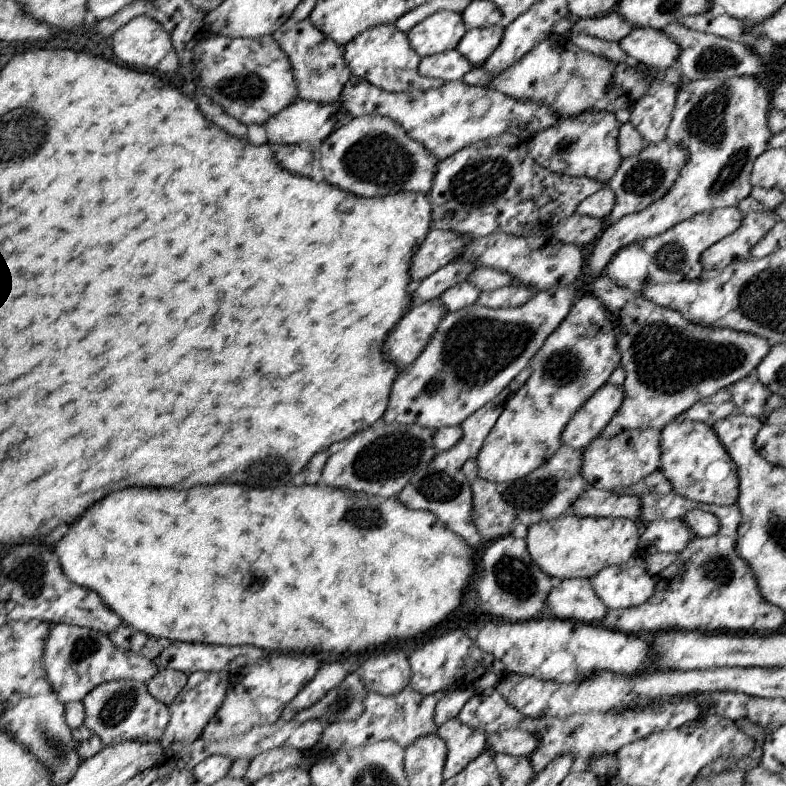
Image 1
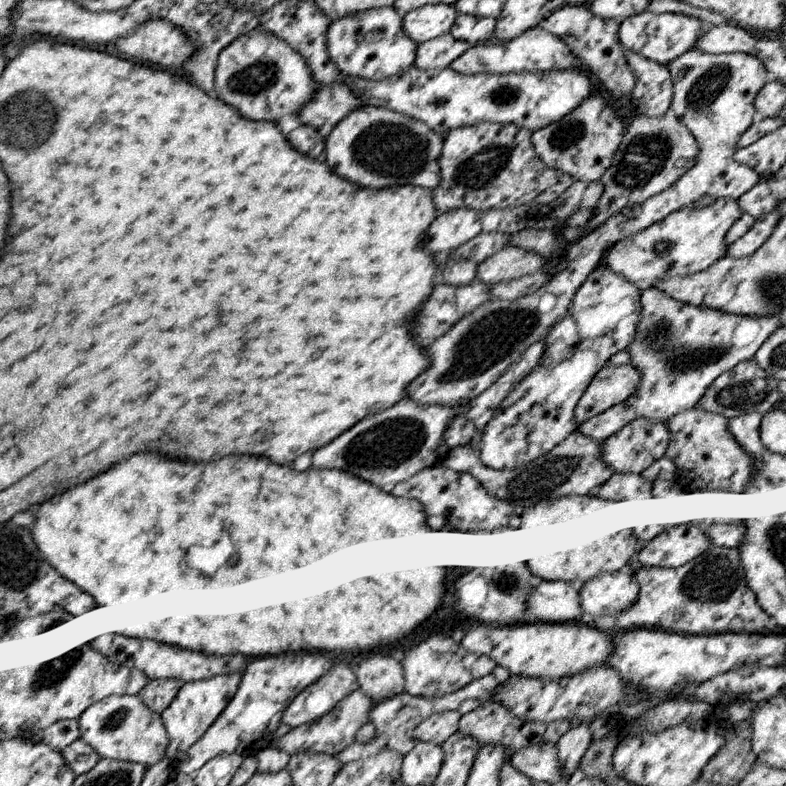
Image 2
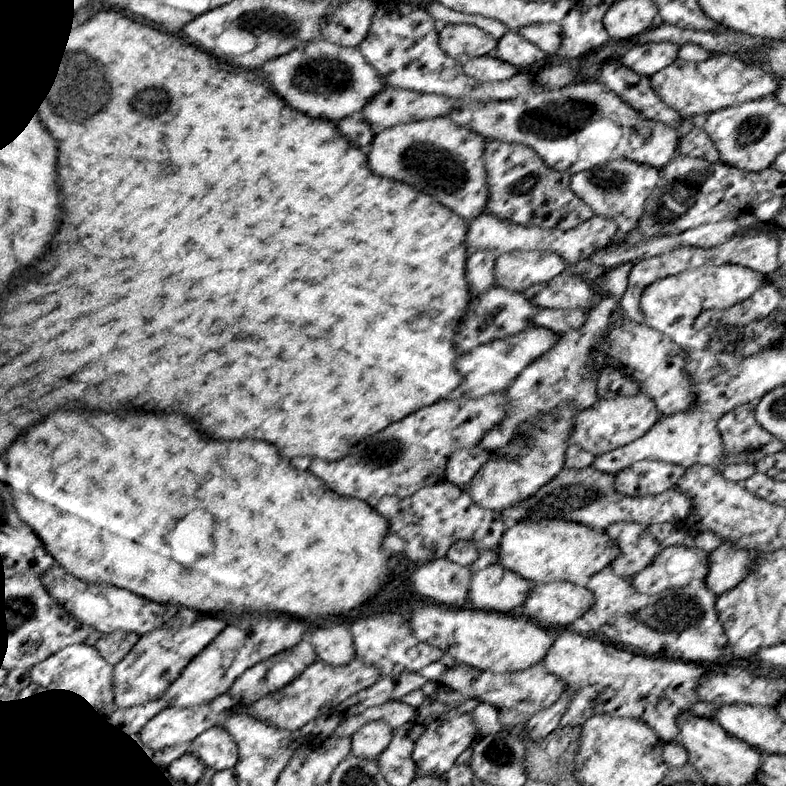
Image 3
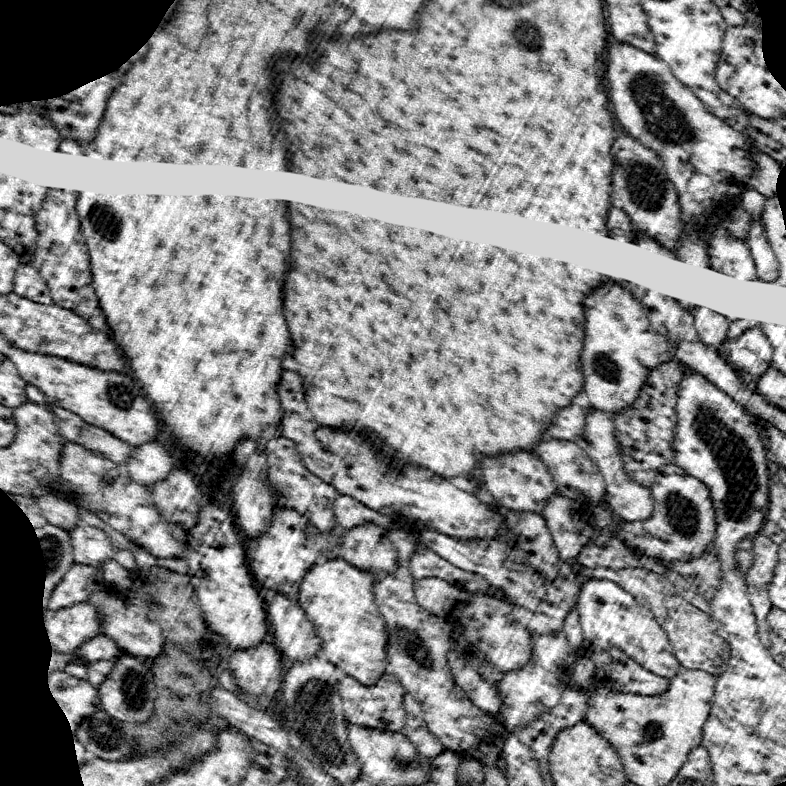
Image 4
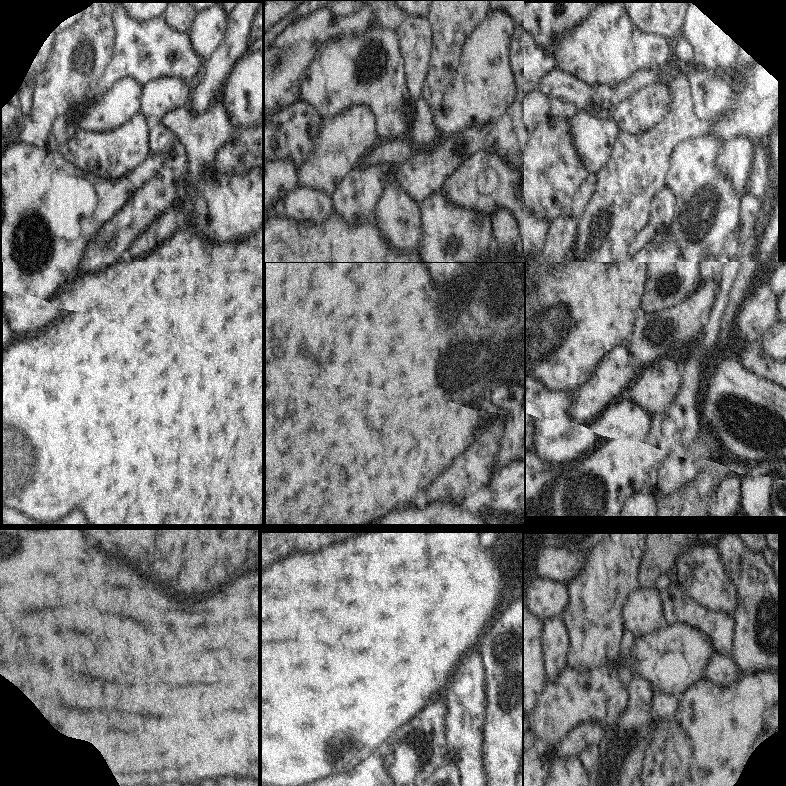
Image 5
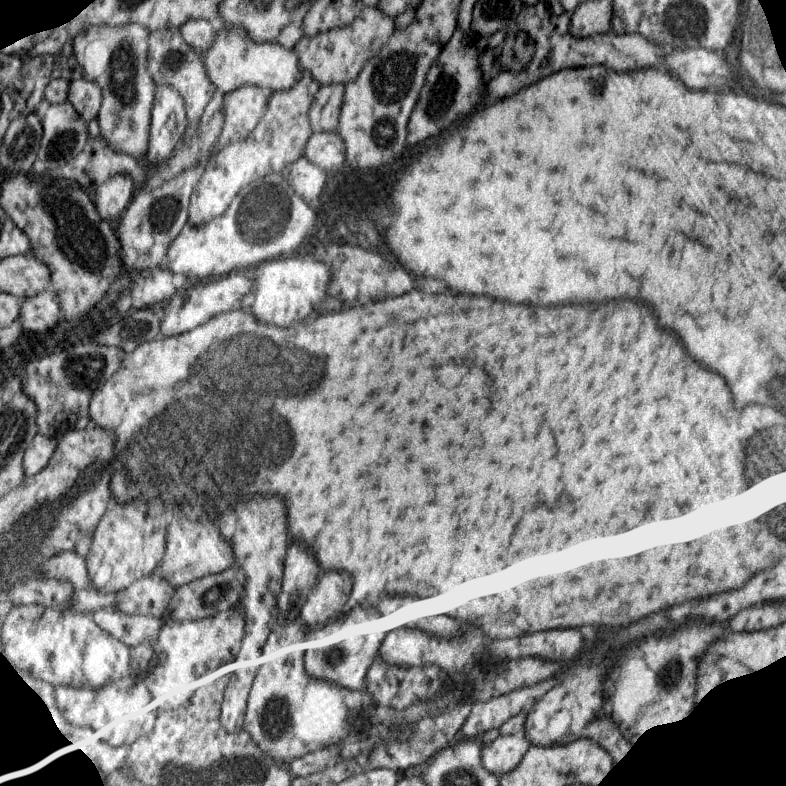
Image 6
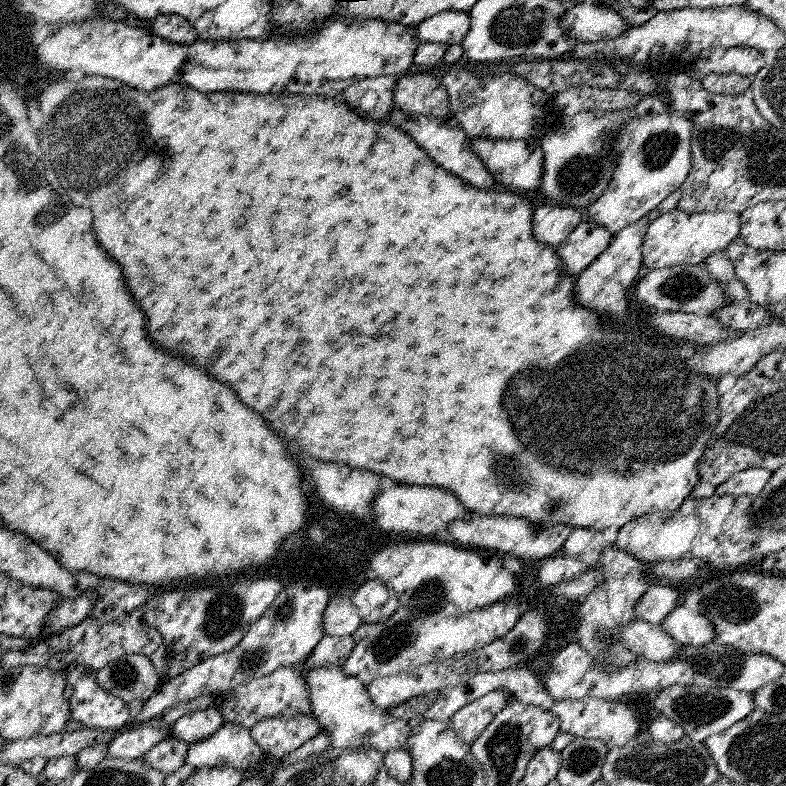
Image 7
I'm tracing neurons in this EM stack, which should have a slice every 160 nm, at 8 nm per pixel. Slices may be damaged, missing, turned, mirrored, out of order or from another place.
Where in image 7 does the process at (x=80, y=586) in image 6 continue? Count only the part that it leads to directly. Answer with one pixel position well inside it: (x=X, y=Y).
(x=779, y=365)

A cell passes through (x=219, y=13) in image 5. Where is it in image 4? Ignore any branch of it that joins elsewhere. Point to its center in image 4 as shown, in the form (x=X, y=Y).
(x=778, y=389)

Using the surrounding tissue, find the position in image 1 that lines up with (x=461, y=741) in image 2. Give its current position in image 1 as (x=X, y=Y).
(x=458, y=725)

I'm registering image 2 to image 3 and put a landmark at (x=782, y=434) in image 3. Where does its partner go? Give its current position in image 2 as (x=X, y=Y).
(x=782, y=375)

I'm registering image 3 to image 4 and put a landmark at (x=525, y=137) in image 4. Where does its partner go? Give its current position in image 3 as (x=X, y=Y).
(x=243, y=159)

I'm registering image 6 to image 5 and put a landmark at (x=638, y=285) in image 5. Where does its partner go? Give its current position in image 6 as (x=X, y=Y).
(x=115, y=378)

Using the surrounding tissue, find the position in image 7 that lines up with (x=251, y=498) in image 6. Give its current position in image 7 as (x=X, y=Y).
(x=568, y=350)

